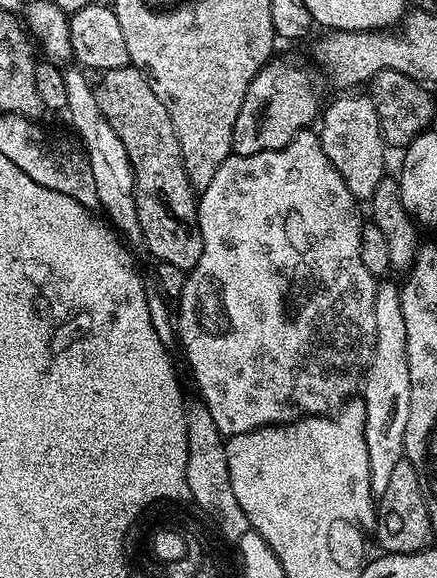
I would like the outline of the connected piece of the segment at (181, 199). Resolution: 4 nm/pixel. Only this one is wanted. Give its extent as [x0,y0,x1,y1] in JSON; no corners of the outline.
[95,64,202,271]

